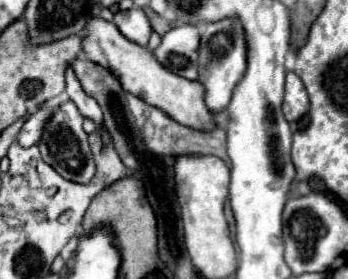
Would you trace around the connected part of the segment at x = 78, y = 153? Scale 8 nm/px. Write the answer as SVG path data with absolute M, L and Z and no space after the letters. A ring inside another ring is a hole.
M71 101L57 107L53 117L45 125L43 137L39 141L39 149L41 149L43 159L65 179L69 179L73 183L83 183L83 185L87 185L93 179L95 161L93 161L93 153L87 143L87 133L83 131L83 115Z

